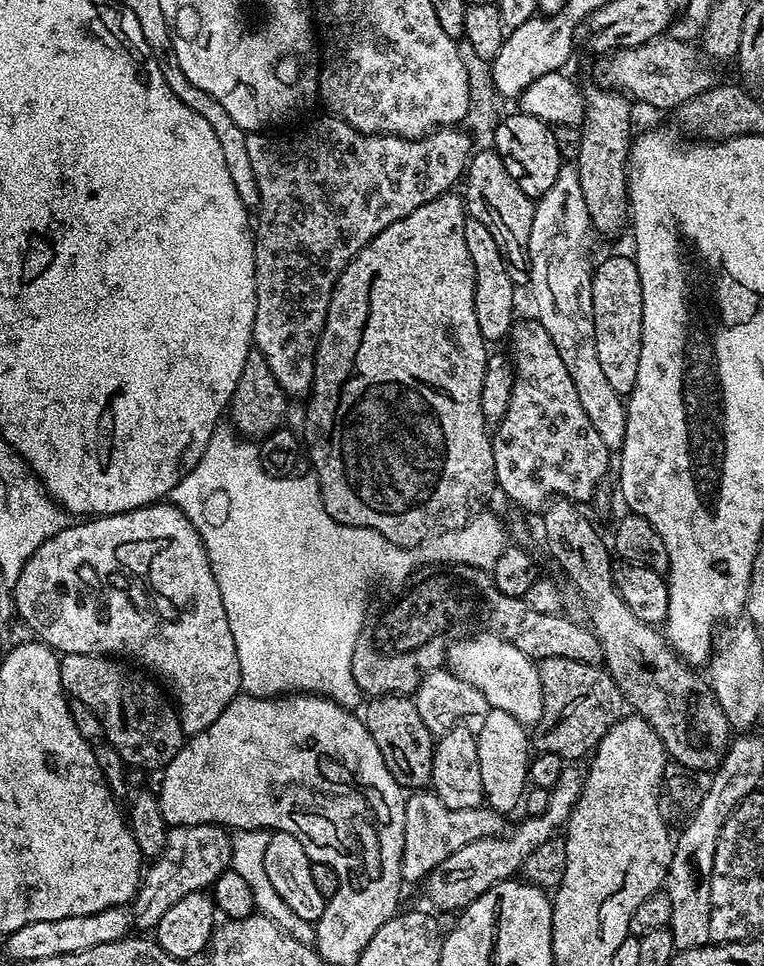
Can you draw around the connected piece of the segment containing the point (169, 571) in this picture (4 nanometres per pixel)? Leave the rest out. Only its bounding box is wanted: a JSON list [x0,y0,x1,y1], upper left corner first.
[12,502,241,737]

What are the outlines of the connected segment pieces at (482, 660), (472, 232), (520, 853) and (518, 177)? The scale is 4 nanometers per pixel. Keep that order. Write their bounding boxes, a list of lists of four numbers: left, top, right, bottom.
[[446,630,542,726],[464,218,517,341],[423,766,585,914],[494,114,562,198]]

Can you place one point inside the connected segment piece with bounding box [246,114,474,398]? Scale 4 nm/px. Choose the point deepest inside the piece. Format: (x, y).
(326, 190)

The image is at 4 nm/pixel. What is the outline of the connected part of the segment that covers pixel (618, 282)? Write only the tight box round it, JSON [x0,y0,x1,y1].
[591,254,642,396]

